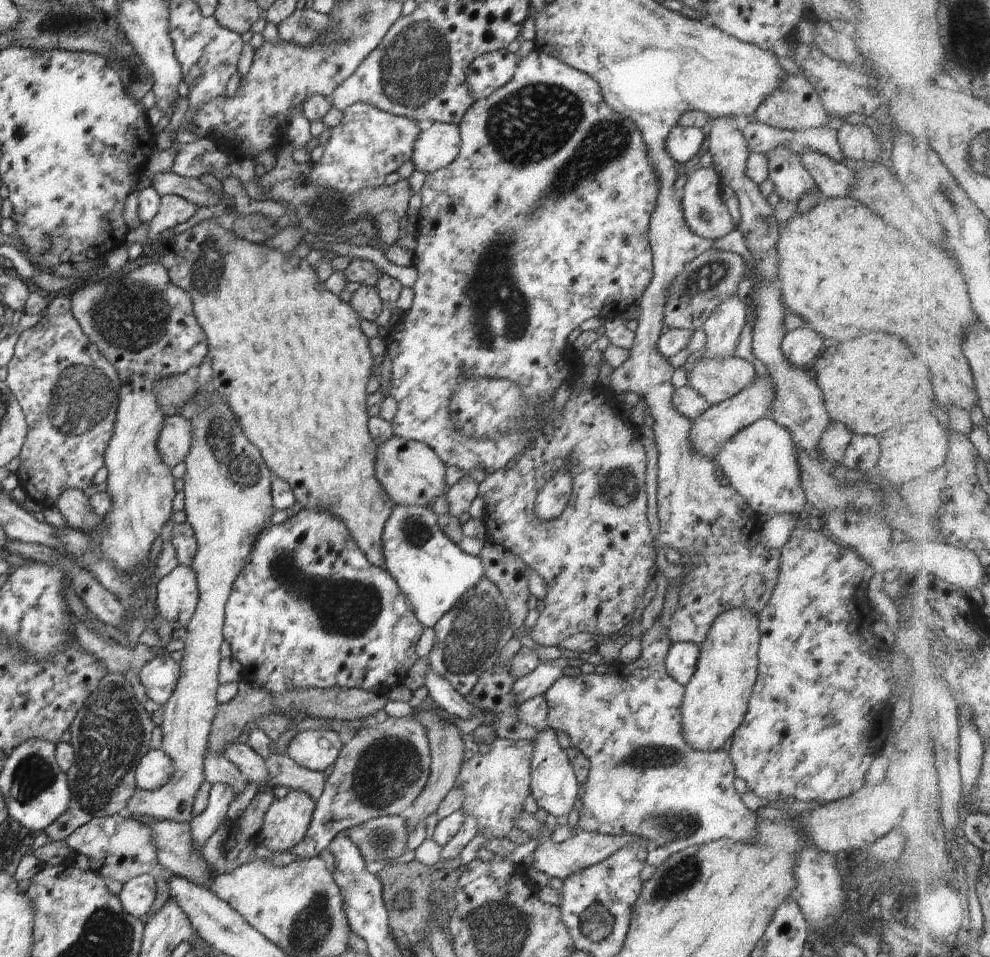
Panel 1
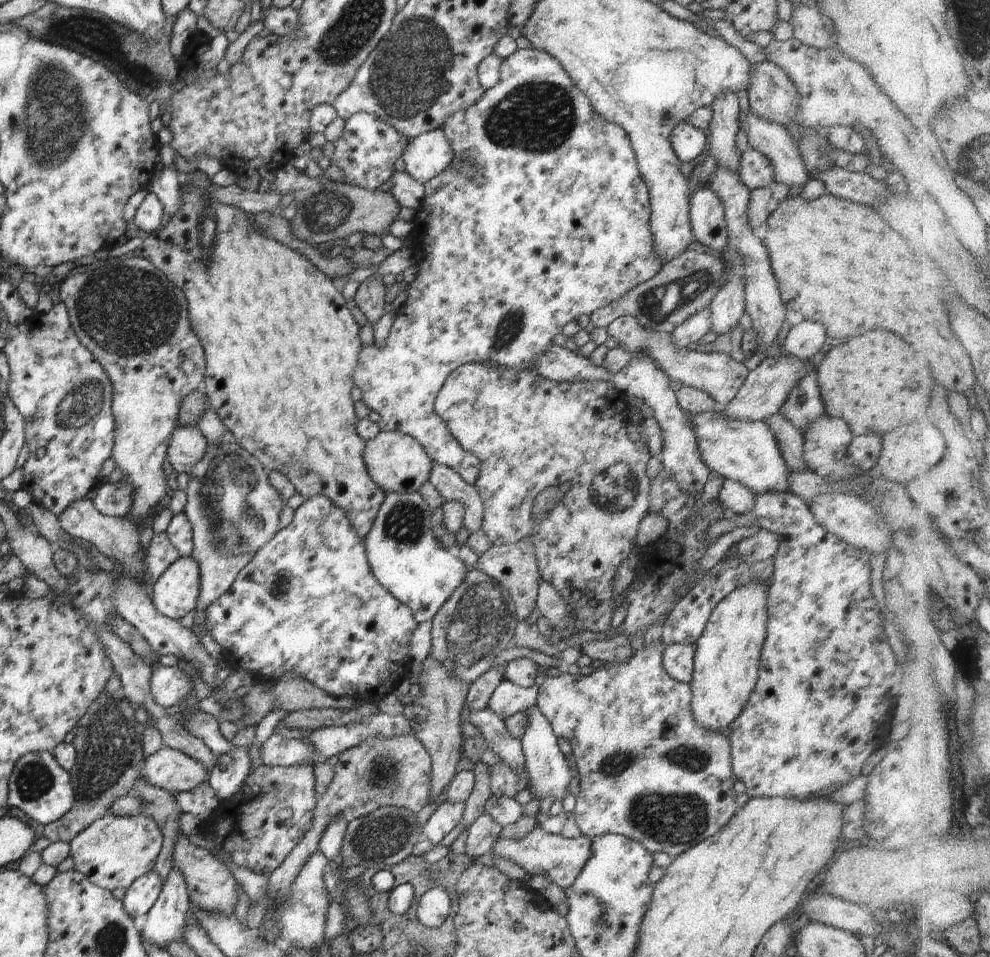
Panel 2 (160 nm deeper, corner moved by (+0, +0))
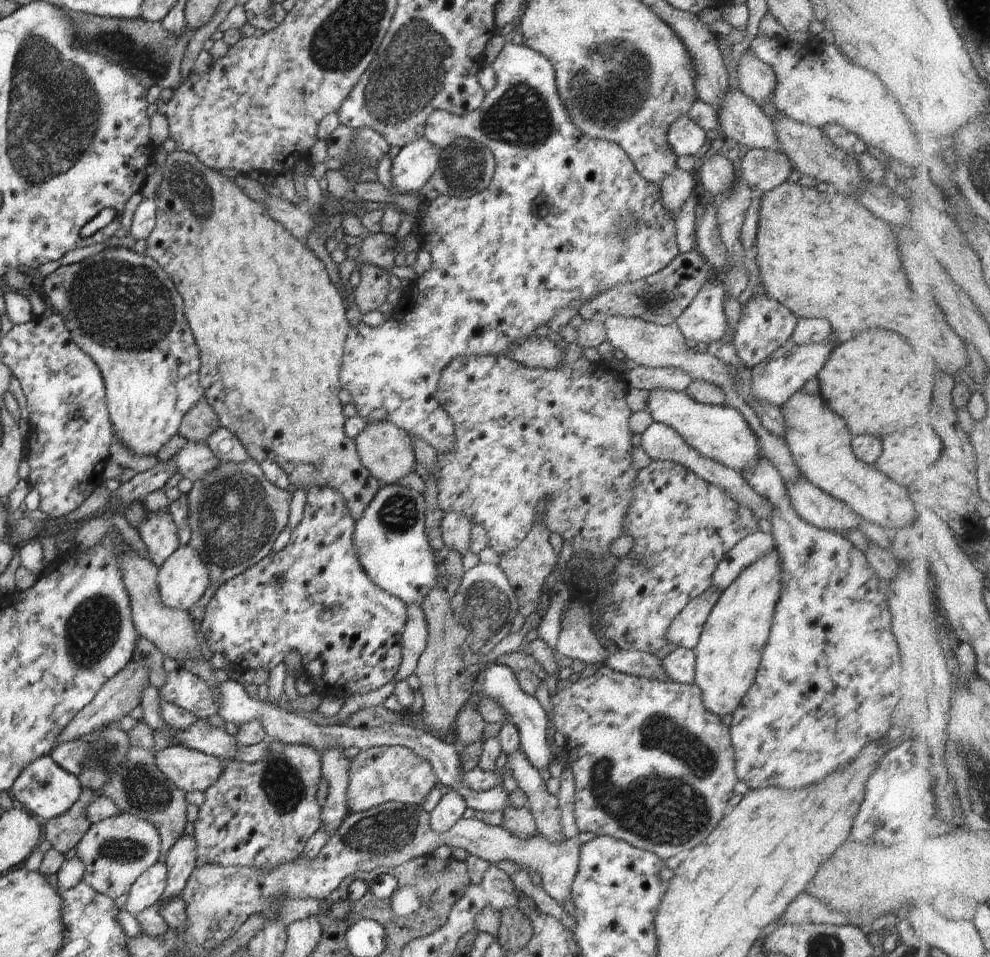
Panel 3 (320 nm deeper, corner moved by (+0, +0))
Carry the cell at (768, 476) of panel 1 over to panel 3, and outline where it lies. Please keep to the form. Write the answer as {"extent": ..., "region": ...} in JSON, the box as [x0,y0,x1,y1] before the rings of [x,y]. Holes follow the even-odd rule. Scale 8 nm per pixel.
{"extent":[646,389,761,472],"region":[[[652,389],[646,411],[653,420],[673,428],[694,450],[736,472],[745,471],[761,456],[759,440],[738,410],[728,404],[709,405],[696,402],[684,391]]]}

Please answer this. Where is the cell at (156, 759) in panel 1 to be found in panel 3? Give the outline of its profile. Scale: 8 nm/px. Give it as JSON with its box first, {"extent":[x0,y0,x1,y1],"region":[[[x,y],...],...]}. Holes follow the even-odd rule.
{"extent":[155,744,225,793],"region":[[[180,744],[155,751],[156,766],[185,793],[205,792],[223,774],[225,762],[218,757]]]}

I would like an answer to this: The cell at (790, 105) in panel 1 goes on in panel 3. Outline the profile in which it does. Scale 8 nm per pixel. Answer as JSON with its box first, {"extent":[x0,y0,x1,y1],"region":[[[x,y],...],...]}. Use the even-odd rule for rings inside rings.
{"extent":[736,49,776,106],"region":[[[746,49],[736,68],[739,89],[758,106],[771,102],[772,91],[776,88],[776,75],[769,64],[758,60]]]}

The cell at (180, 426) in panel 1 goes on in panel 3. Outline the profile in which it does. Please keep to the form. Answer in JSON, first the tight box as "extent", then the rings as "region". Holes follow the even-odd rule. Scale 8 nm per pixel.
{"extent":[174,441,222,483],"region":[[[188,441],[175,454],[174,460],[178,472],[193,483],[216,470],[222,462],[205,442],[194,441]]]}

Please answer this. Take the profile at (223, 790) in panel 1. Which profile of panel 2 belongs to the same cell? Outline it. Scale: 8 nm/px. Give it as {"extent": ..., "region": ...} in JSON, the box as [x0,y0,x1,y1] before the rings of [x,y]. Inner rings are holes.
{"extent":[207,746,251,801],"region":[[[232,746],[230,752],[218,756],[207,781],[220,801],[229,801],[246,782],[251,764],[248,752],[246,746]]]}

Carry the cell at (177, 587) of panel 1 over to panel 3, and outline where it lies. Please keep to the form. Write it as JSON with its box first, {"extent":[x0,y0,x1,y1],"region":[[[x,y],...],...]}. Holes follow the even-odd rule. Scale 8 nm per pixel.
{"extent":[157,544,212,611],"region":[[[188,544],[180,545],[159,566],[157,583],[164,606],[188,611],[212,582],[200,553]]]}

